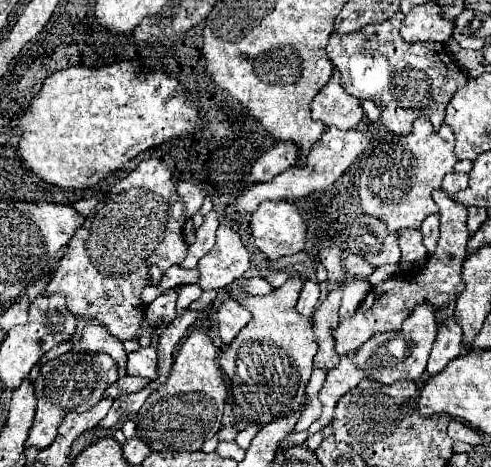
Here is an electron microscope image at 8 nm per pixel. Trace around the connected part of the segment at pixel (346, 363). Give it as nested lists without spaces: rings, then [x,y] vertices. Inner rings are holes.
[[[353,353],[351,355],[343,355],[341,361],[339,361],[339,365],[327,373],[327,379],[325,379],[321,391],[319,391],[319,401],[323,405],[323,415],[317,421],[313,421],[313,425],[307,429],[309,435],[315,435],[323,427],[331,425],[337,401],[347,391],[351,391],[353,387],[357,387],[357,383],[363,377],[365,377],[365,373],[353,365]]]

